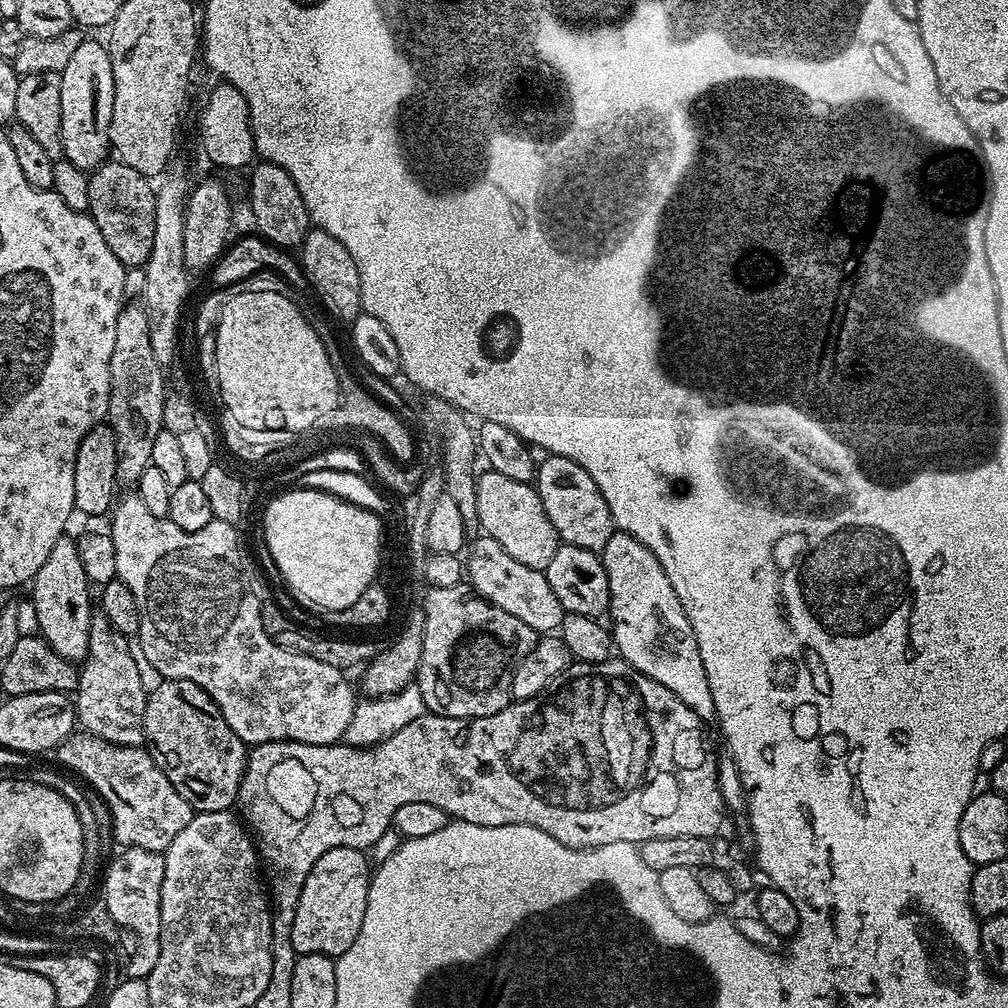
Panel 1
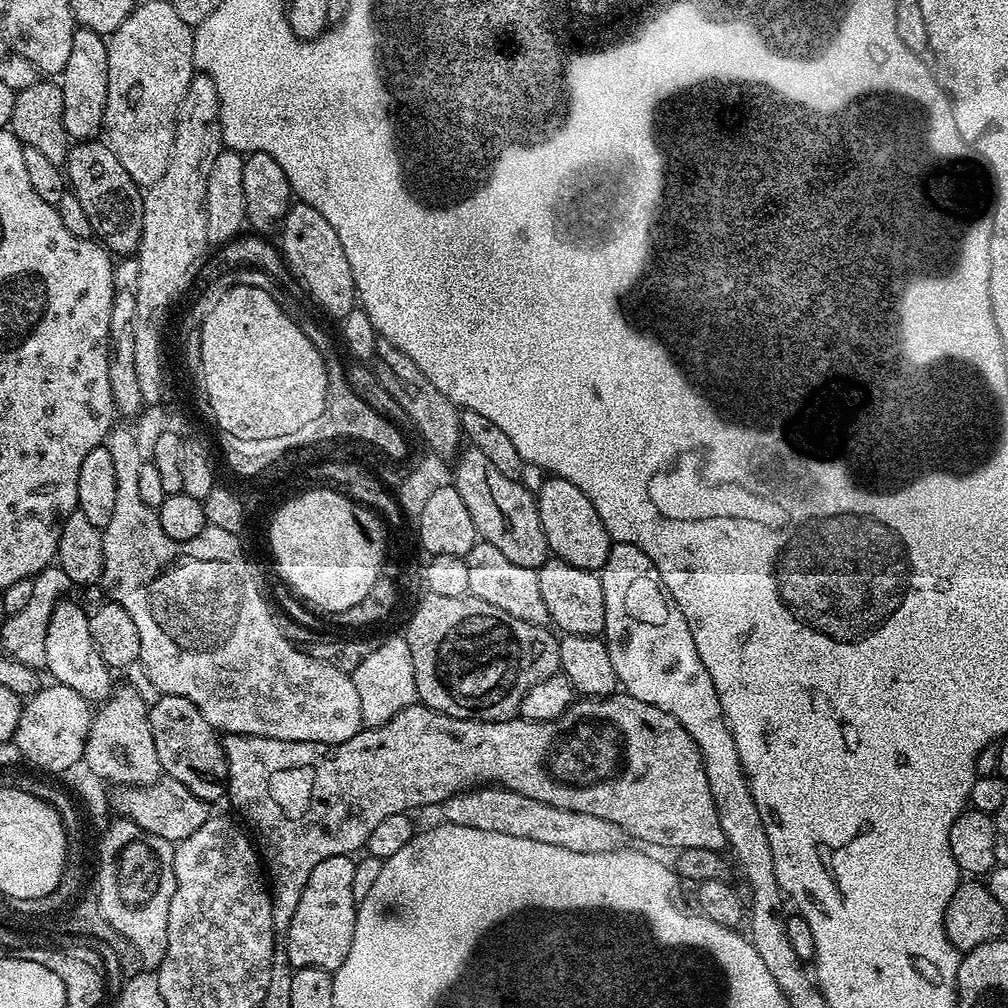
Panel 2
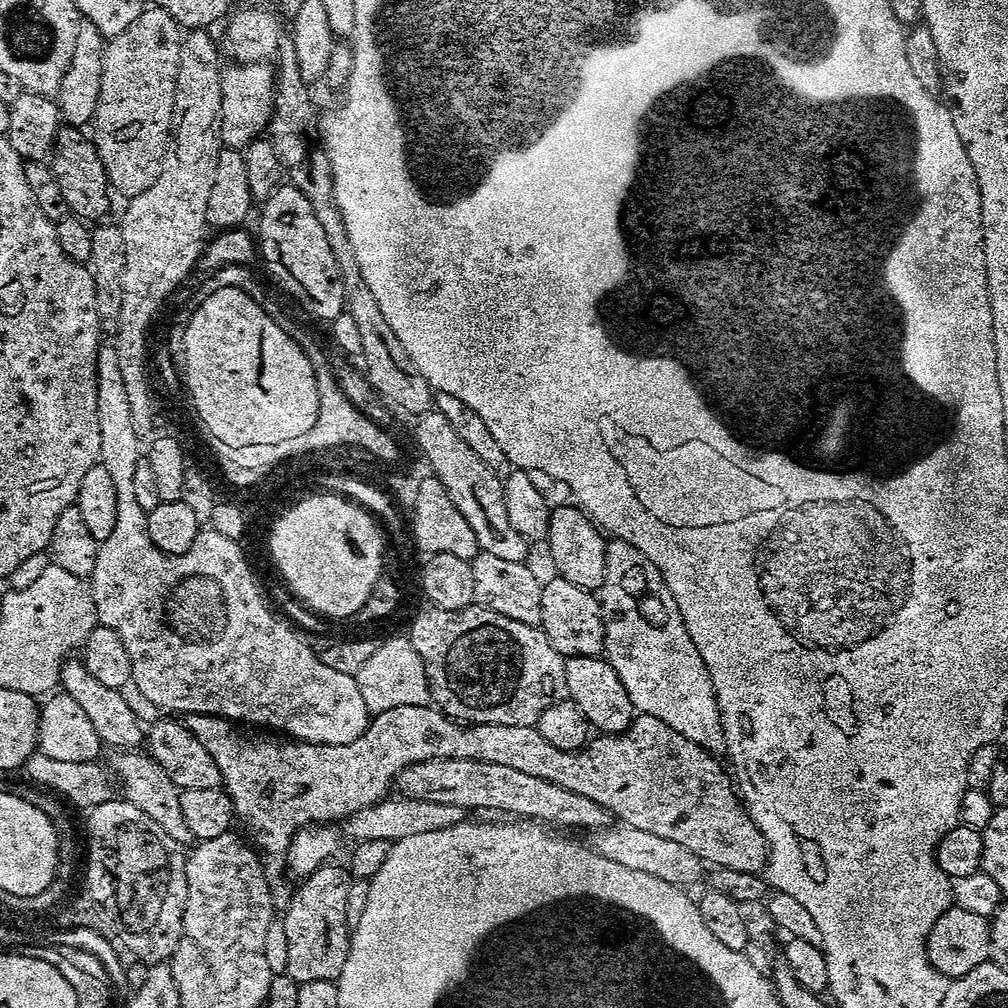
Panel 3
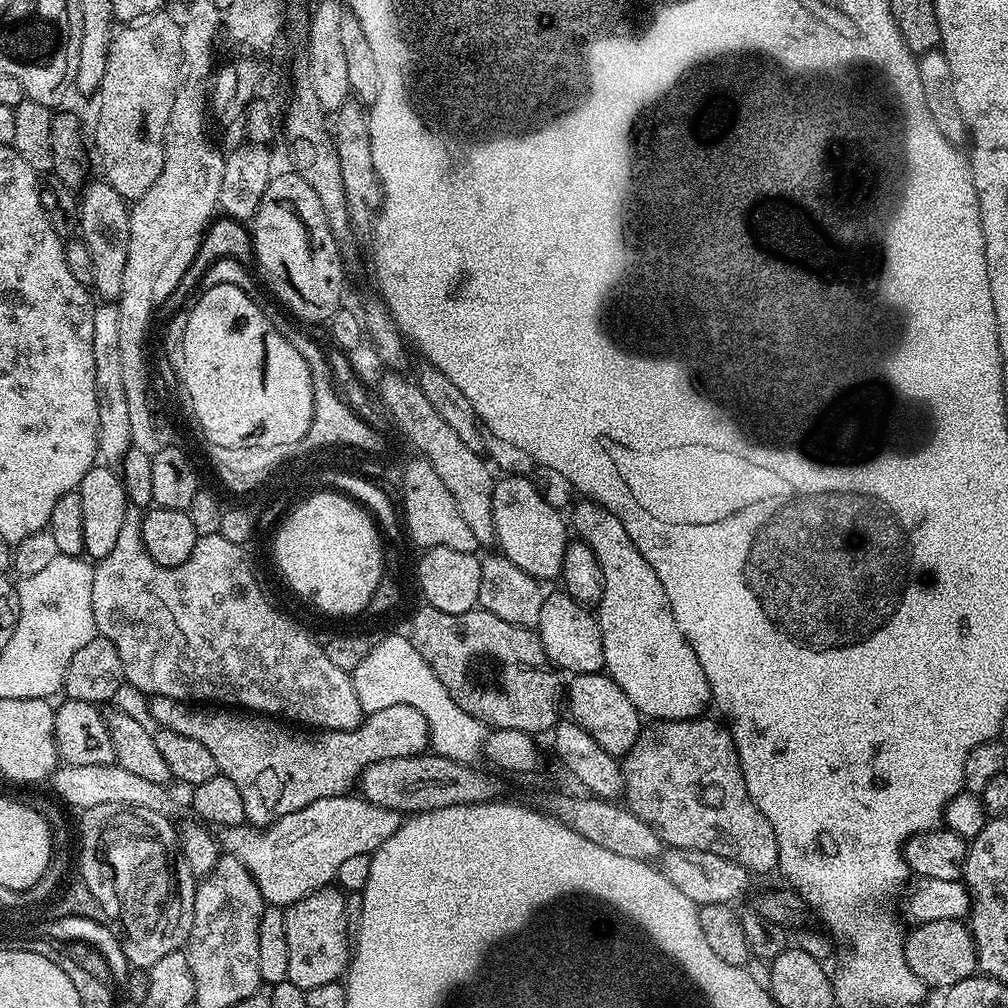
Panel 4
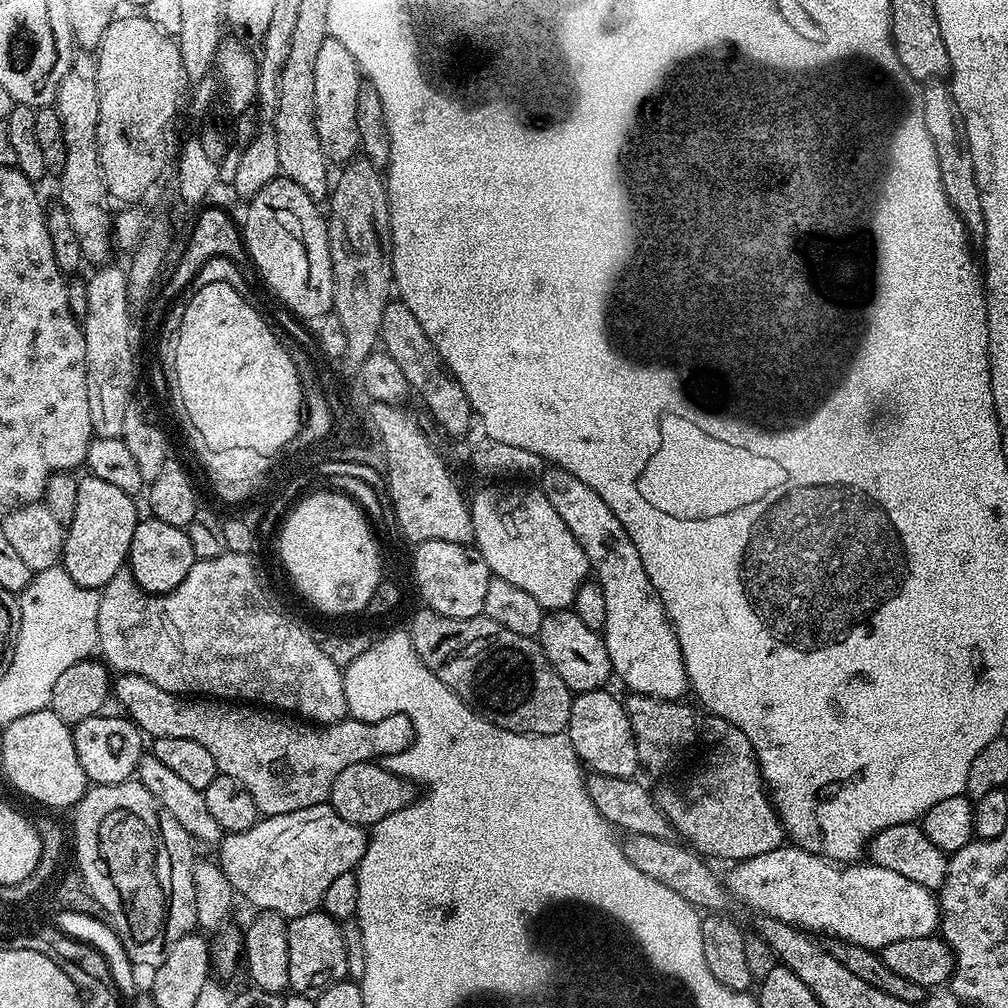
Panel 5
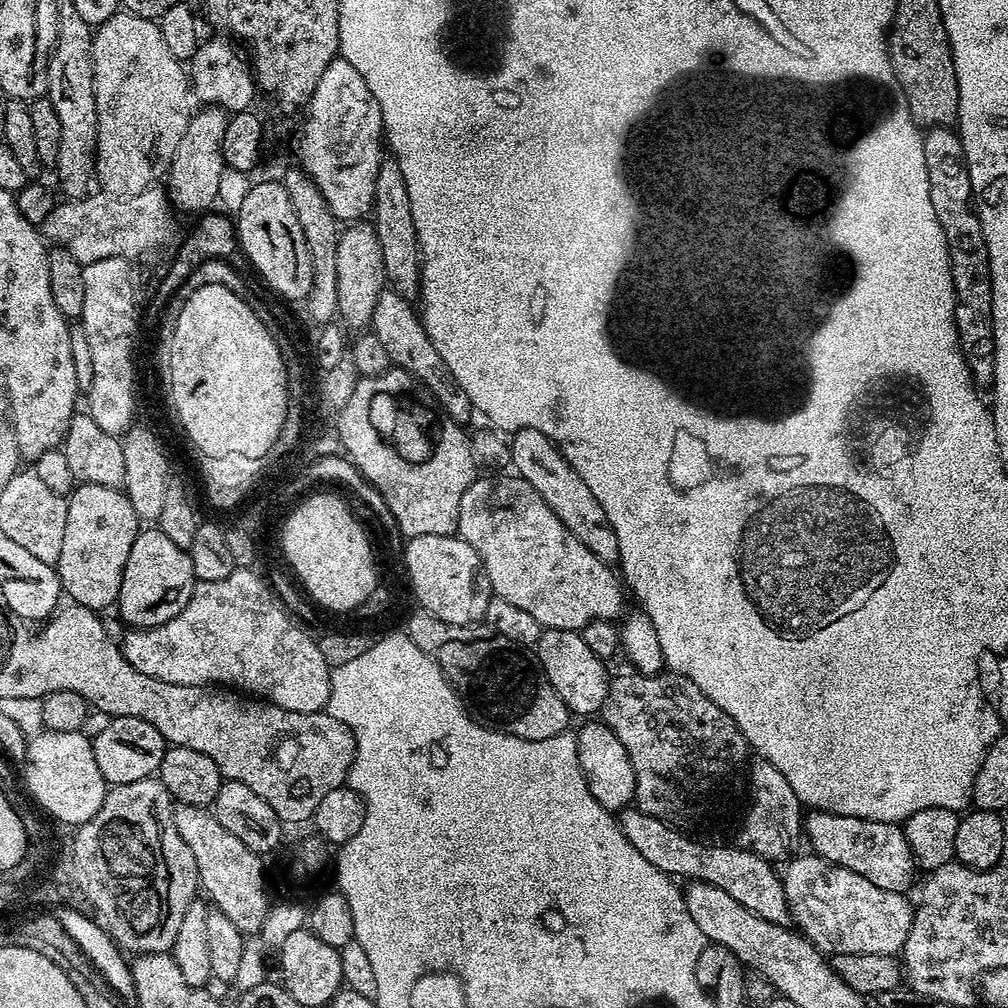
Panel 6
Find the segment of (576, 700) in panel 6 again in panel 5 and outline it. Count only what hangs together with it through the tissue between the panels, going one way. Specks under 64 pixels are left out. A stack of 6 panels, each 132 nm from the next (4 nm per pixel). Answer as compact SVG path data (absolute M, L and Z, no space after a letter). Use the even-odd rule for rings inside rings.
M552 610L547 613L540 627L540 649L546 654L550 666L558 670L558 678L566 682L573 694L598 690L607 685L608 679L613 679L614 673L610 654L604 645L603 635L597 629L586 626L582 618L571 610Z

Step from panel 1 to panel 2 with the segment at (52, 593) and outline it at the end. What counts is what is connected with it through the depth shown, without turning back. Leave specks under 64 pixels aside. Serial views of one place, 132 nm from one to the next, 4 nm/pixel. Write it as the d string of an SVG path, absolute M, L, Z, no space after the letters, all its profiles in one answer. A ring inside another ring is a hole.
M69 598L61 599L55 610L50 614L50 626L46 626L46 658L43 667L48 668L51 679L62 686L70 686L70 690L78 690L82 698L89 702L103 702L112 695L113 669L98 654L94 646L94 638L90 638L89 613L83 612Z

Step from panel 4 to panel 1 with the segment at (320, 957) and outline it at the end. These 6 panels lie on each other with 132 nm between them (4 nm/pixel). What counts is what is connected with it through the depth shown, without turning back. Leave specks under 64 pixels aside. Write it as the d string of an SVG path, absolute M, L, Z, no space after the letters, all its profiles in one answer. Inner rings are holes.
M361 849L326 850L326 854L314 862L310 874L306 874L290 930L297 956L326 954L335 958L350 950L354 938L358 938L358 930L362 930L362 918L366 918L369 883L370 861Z

